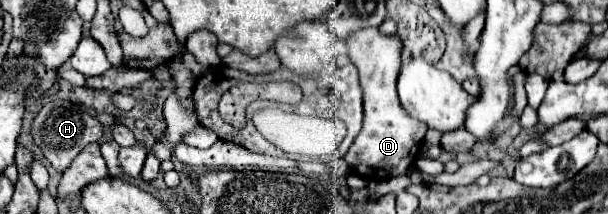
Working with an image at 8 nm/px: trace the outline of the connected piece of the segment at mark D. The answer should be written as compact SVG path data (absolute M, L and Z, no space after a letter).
M363 29L347 39L347 55L359 69L363 89L363 129L343 159L361 177L385 179L403 175L415 163L427 127L423 127L419 119L411 119L397 97L395 81L401 69L401 41L399 37L385 37L377 29Z

